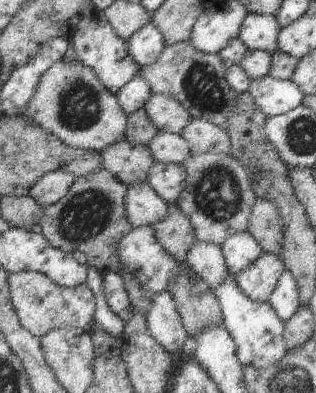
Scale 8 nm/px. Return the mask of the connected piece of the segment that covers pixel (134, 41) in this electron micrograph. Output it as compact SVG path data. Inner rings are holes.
M151 22L142 26L130 40L128 40L129 54L139 67L150 66L156 62L165 47L162 32Z

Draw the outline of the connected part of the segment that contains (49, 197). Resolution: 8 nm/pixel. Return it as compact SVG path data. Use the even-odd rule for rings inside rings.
M64 170L50 171L40 176L31 187L29 195L40 204L40 206L52 206L61 201L75 180L73 174Z

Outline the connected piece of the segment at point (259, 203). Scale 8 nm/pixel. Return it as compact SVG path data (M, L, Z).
M256 199L252 205L247 231L266 254L280 256L282 250L282 220L277 206L269 200Z

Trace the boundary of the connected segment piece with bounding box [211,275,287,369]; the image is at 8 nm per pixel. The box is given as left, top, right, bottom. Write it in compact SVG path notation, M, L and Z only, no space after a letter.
M229 275L211 290L218 299L221 308L222 322L234 341L236 358L242 366L263 369L280 362L286 356L284 342L284 324L268 302L254 302L246 296L245 291L236 286L235 277Z

